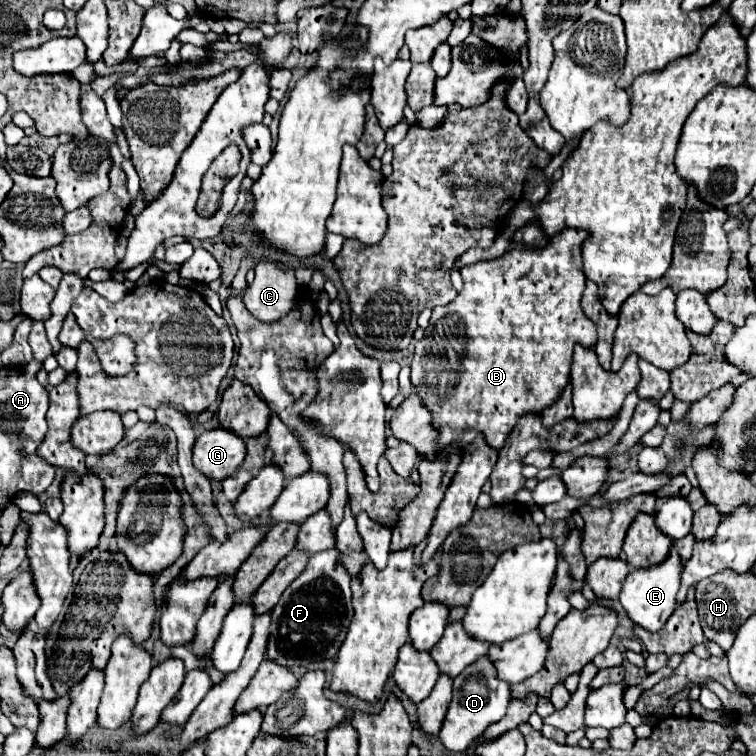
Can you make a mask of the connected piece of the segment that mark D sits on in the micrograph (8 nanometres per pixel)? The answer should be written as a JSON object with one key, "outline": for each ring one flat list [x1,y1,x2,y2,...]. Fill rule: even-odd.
{"outline":[[482,657,474,665,468,665,454,679,454,699,446,713,446,721,440,729,442,745,448,751,464,753,474,743,474,739,478,739,488,729,488,725,500,721,506,715,510,699,510,685,506,681,498,681,496,669,488,657]]}

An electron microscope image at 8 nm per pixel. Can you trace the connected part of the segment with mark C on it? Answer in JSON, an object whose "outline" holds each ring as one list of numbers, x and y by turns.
{"outline":[[262,261,256,265,256,279,244,291,246,309,262,323,274,323,294,307,298,299,298,285,294,271,282,271,276,263]]}

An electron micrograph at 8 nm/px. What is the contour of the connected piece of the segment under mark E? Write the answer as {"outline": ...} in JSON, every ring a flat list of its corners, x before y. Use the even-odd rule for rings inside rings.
{"outline":[[672,547,670,557,664,563,650,567,650,569,636,569,626,577,622,591,618,595,618,601,634,625,640,625,650,633,656,633,658,629,662,629,662,625,668,621,668,617,674,613,674,609,678,605,676,593,680,587,680,573,682,573,680,557,676,553,676,549]]}

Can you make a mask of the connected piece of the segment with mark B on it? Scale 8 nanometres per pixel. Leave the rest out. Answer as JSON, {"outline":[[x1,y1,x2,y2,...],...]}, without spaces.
{"outline":[[564,229,562,233,552,237,548,241,548,245,542,249,528,249,522,243,520,245,512,243,510,251,500,259,462,267,460,273,464,279,464,289,458,293,458,297,452,303,432,311,430,325,424,333,424,339,420,339,416,343,416,351,414,351,414,359,412,359,412,385,416,387,416,393,418,393,420,401,426,405,426,409,430,409,430,413,434,413,434,423,438,425,438,431,440,431,438,453,442,453,452,443,456,443,464,451,474,441,476,435,482,435,492,449,500,449,504,445,506,437,510,435,510,429,514,429,514,425,518,423,518,417,522,417,522,413,542,413,546,407,550,407,550,405,554,405,554,401,558,401,566,383,570,381,570,363,572,363,574,345,580,343,582,347,592,349,594,341,596,341,596,325,588,317,584,317,582,307,580,307,580,297,582,297,584,285,586,285,586,275,584,275,582,255,580,255,580,247,582,247,584,239,586,239,586,231]]}

